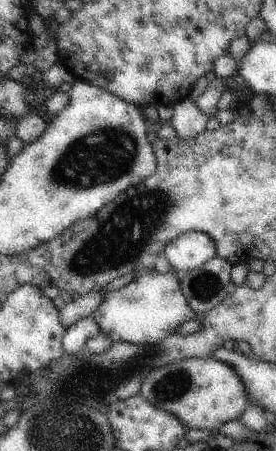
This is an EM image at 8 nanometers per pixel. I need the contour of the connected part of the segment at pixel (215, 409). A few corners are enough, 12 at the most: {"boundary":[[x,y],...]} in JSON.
{"boundary":[[186,359],[141,397],[186,429],[218,431],[250,406],[233,367]]}

